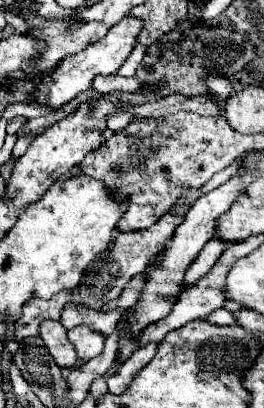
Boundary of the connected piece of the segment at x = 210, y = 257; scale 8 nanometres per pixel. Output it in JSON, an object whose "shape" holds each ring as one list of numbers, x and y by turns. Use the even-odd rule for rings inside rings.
{"shape":[[211,239,211,241,203,247,203,251,201,251,199,257,195,259,195,263,191,263,191,267,187,269,187,283,185,283,183,291,185,291,187,287,191,287,197,279,201,279,201,277,215,265,215,261,217,261,219,255,223,253,225,245,227,245,227,243,223,243,221,239]]}

